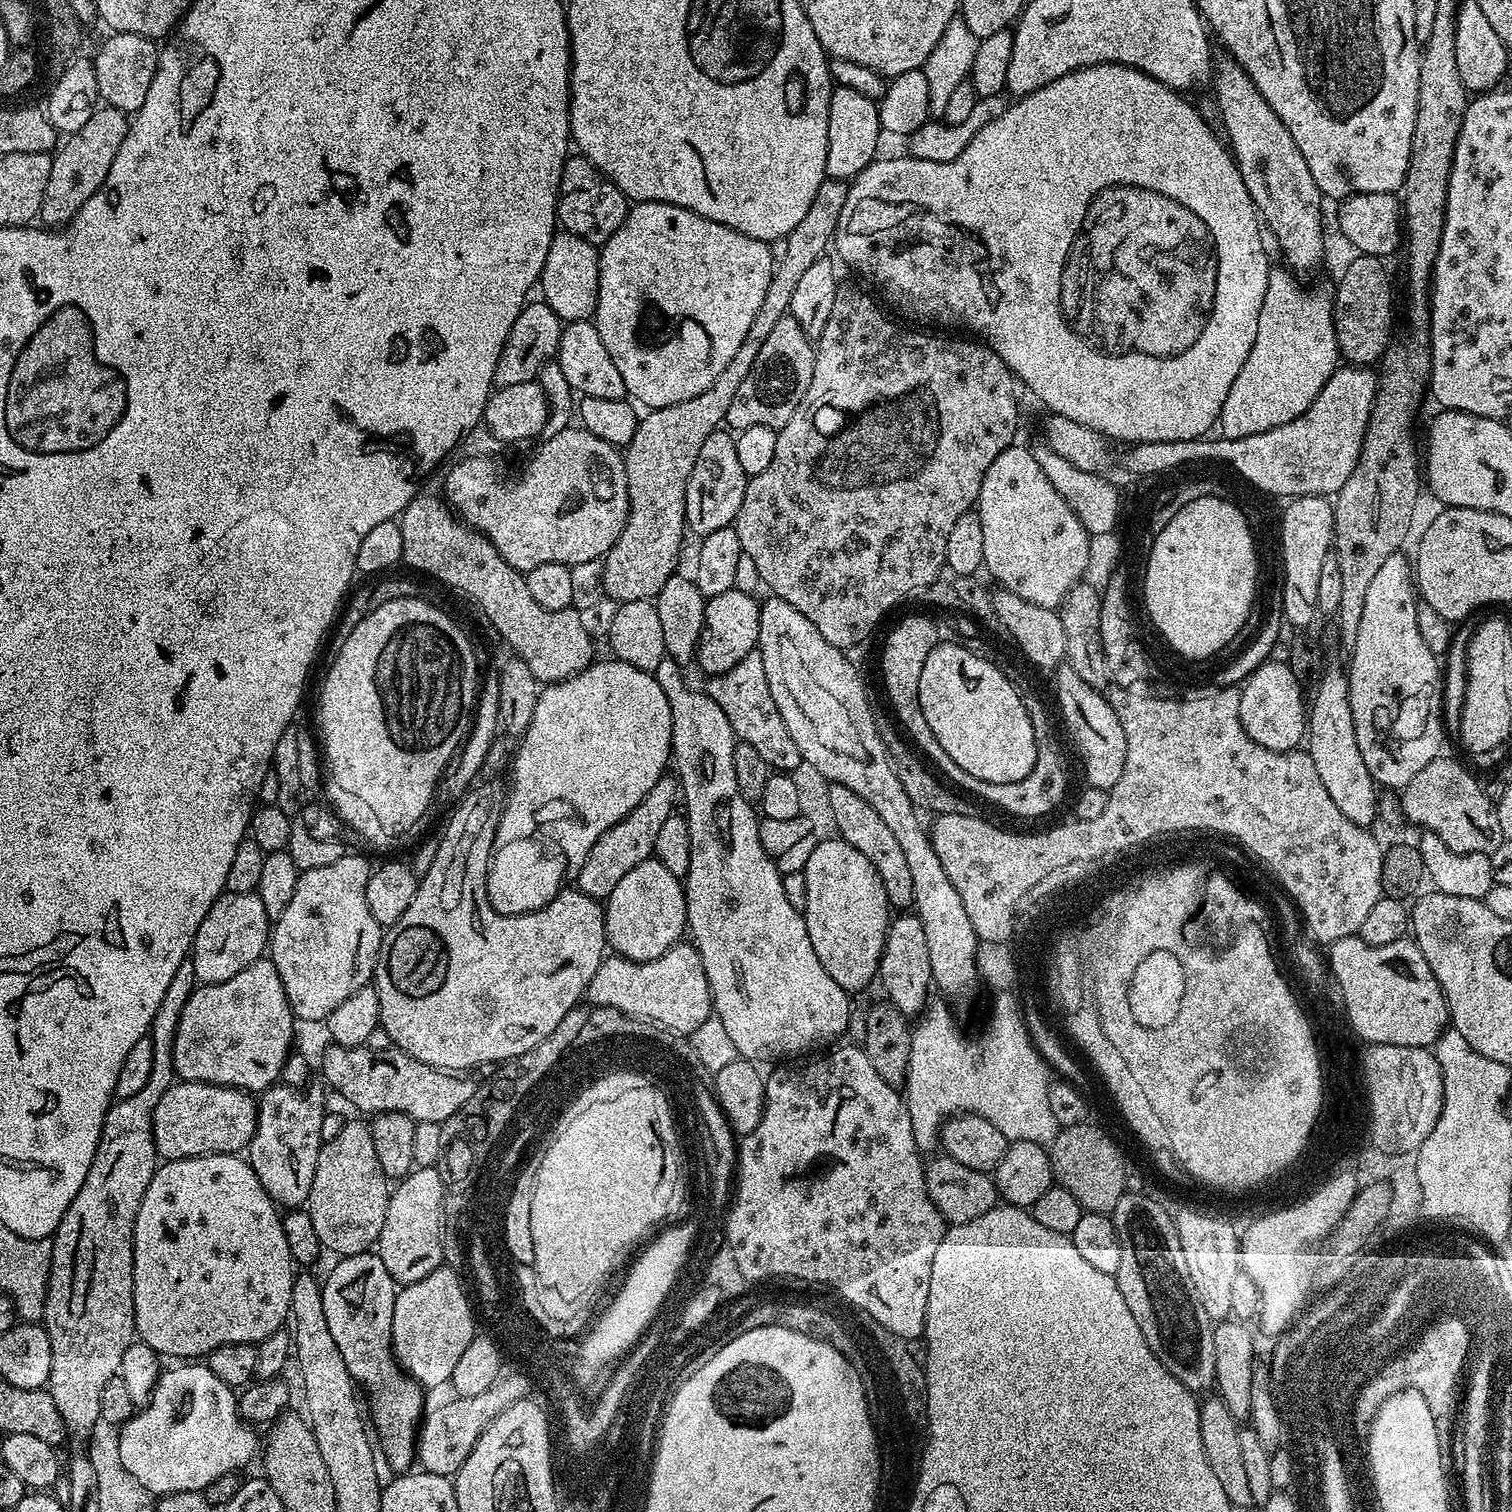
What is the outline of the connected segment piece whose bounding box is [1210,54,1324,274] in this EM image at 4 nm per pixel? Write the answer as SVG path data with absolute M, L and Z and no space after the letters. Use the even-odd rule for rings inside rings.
M1221 56L1212 70L1210 92L1225 123L1230 151L1242 174L1242 182L1267 231L1268 228L1272 231L1284 255L1283 263L1293 273L1308 272L1318 267L1324 256L1324 220L1320 217L1322 197L1314 182L1314 174L1310 174L1302 150L1294 146L1290 130L1286 130L1282 118L1270 110L1270 102L1262 98L1247 70L1231 56Z

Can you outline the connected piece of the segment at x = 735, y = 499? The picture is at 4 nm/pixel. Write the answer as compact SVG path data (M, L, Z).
M722 428L712 432L705 442L702 442L701 453L694 462L694 469L691 470L690 480L687 482L684 507L687 529L693 535L703 538L714 530L729 527L741 509L747 481L748 477L739 465L735 437Z

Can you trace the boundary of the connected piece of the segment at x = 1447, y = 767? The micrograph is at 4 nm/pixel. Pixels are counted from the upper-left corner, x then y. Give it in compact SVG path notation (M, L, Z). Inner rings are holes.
M1437 754L1430 762L1426 762L1426 766L1422 766L1422 770L1418 770L1418 774L1414 774L1414 778L1410 778L1408 785L1399 793L1399 811L1402 816L1404 812L1405 818L1410 823L1417 824L1417 829L1433 832L1438 838L1442 838L1442 842L1446 842L1446 846L1450 846L1450 850L1458 854L1490 854L1498 850L1498 846L1505 839L1499 822L1497 805L1486 798L1486 794L1483 793L1483 783L1479 779L1476 781L1458 761L1444 755Z

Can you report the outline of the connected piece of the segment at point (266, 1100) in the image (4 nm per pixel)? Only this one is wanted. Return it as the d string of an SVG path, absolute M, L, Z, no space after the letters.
M277 1082L258 1096L256 1129L248 1143L246 1159L254 1174L258 1174L258 1182L262 1182L268 1197L284 1210L307 1205L310 1185L314 1182L320 1146L324 1143L322 1120L326 1113L325 1089L317 1084L309 1083L301 1090Z

